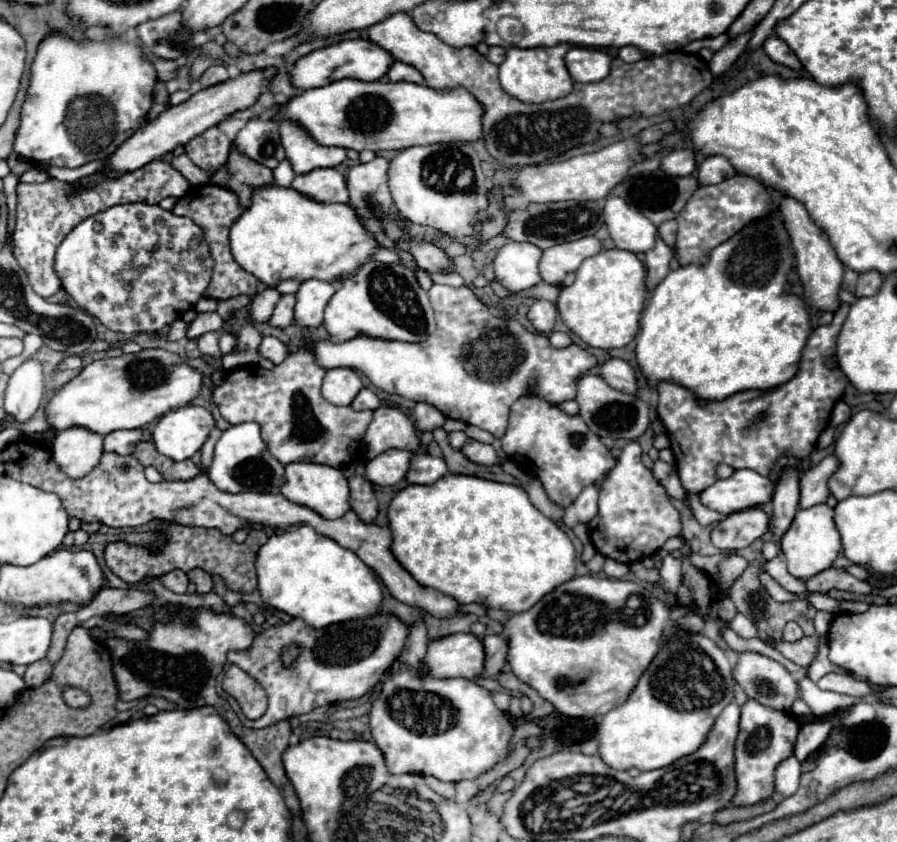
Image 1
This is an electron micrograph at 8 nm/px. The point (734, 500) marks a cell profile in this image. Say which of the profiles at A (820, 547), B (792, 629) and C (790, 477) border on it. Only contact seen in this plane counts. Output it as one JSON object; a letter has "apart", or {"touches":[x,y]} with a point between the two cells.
{"A":"apart","B":"apart","C":{"touches":[775,489]}}

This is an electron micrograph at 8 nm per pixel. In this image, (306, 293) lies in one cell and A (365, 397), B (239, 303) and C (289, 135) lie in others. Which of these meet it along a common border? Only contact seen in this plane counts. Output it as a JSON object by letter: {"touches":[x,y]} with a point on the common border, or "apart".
{"A":"apart","B":"apart","C":"apart"}

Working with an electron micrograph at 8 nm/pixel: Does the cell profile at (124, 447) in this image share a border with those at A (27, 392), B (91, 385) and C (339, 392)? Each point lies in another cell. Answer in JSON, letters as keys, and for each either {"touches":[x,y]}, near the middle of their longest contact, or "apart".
{"A":"apart","B":{"touches":[121,429]},"C":"apart"}

